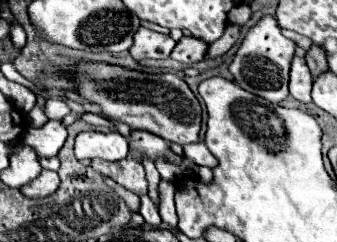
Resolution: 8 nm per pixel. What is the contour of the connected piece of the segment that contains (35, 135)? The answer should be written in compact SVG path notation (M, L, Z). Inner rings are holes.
M48 120L42 128L28 128L20 140L34 148L38 158L52 158L66 140L66 128L58 120Z

